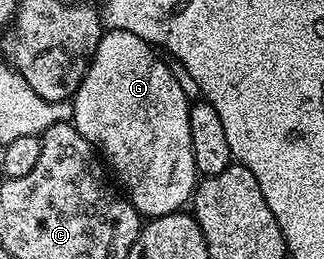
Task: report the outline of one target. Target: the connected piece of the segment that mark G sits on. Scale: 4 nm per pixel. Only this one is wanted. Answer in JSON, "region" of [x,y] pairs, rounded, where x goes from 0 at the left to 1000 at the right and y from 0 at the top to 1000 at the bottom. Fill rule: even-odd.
{"region":[[[330,112],[306,151],[262,297],[225,371],[231,494],[315,602],[349,676],[355,656],[352,687],[361,707],[367,687],[370,707],[364,718],[386,741],[389,764],[401,768],[432,834],[454,846],[565,815],[574,784],[580,795],[593,780],[608,718],[596,544],[583,529],[590,398],[549,328],[528,255],[481,185],[423,143],[423,127]]]}

